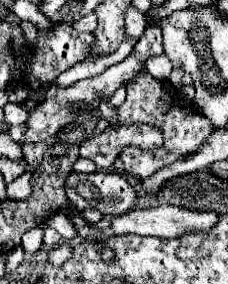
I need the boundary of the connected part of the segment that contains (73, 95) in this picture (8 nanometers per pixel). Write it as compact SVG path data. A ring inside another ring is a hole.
M148 25L144 35L140 37L140 41L136 43L134 51L120 63L108 67L102 75L98 77L90 77L90 79L82 79L78 83L74 83L72 87L66 87L66 89L58 89L58 87L50 87L48 93L46 93L46 99L30 111L30 121L28 121L28 131L24 135L24 139L20 139L20 143L38 143L38 141L46 141L50 137L54 137L60 127L68 125L68 123L74 123L76 117L82 115L84 109L96 109L100 105L100 99L108 99L112 97L112 93L124 85L124 81L132 79L136 75L136 71L140 71L146 63L148 57L154 57L154 55L162 55L164 51L164 43L162 43L162 31L158 25Z

